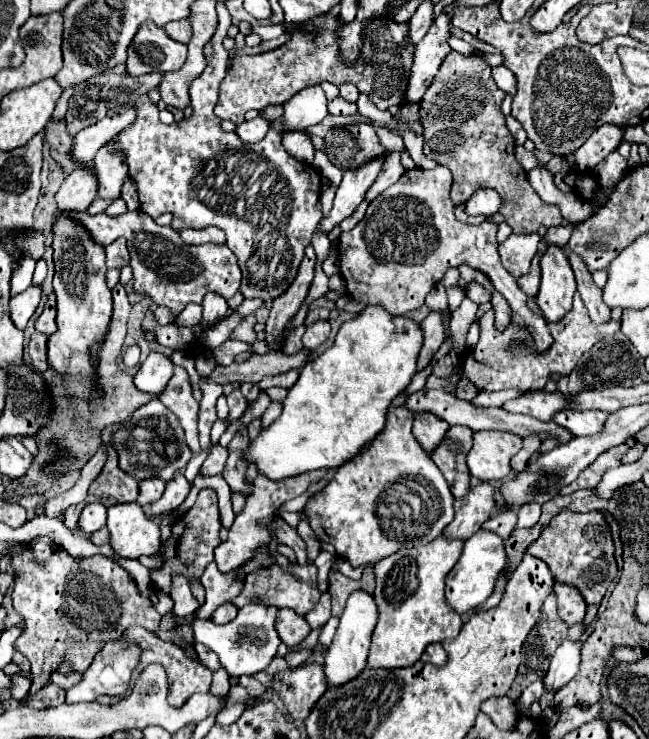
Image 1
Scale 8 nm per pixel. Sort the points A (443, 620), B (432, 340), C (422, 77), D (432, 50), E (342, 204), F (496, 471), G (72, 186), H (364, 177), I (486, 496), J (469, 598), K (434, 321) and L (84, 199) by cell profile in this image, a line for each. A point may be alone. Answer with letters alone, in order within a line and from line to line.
A
B K
C D
E H
F
G L
I
J

